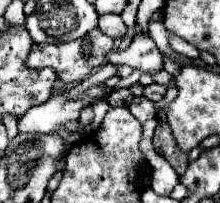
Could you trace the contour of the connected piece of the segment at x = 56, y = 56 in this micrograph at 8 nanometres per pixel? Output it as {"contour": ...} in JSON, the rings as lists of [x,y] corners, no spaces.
{"contour":[[[99,28],[91,30],[91,34],[85,34],[83,38],[77,38],[73,42],[65,42],[65,44],[33,44],[31,46],[31,54],[25,60],[27,68],[53,68],[57,74],[57,80],[61,80],[63,84],[73,84],[73,82],[81,82],[85,76],[89,76],[95,68],[103,66],[107,54],[113,48],[113,40],[103,36]]]}

